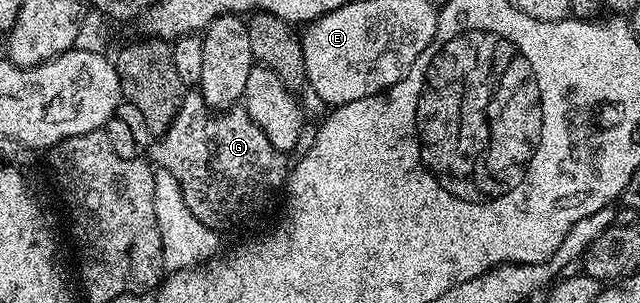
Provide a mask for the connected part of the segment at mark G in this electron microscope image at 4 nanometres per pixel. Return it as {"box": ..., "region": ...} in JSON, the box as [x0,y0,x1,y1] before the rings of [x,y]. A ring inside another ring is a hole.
{"box":[150,91,290,231],"region":[[[196,91],[183,94],[180,109],[170,127],[159,139],[151,142],[150,157],[159,168],[174,175],[184,196],[184,206],[212,231],[220,231],[223,225],[230,224],[235,217],[242,216],[247,209],[266,200],[275,189],[283,190],[290,172],[289,158],[279,153],[266,139],[266,135],[262,135],[262,129],[250,119],[243,107],[210,111],[208,104]]]}

